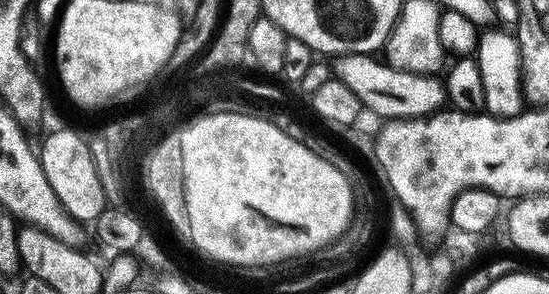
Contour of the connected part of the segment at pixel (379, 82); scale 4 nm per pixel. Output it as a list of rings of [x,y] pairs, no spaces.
[[[344,54],[335,57],[332,62],[333,77],[342,81],[369,113],[371,110],[379,114],[382,120],[428,118],[447,105],[446,84],[441,77],[397,70],[385,61],[377,62],[376,59],[369,54]]]

